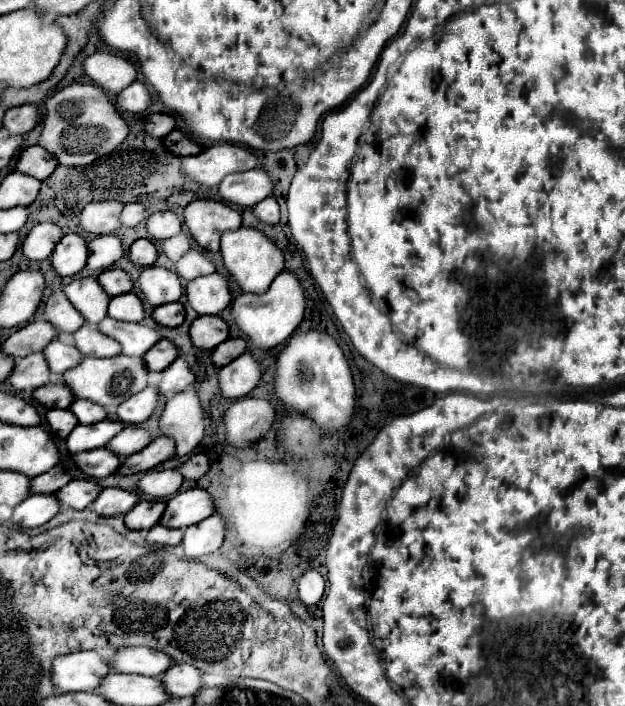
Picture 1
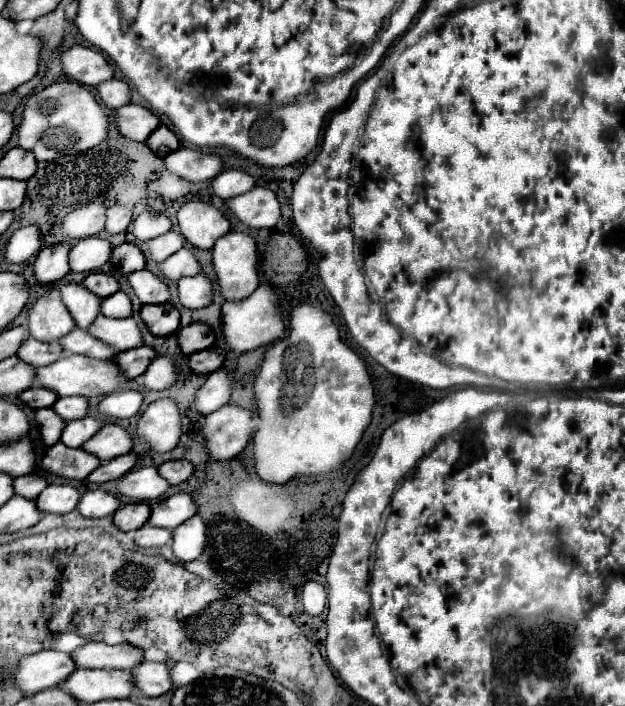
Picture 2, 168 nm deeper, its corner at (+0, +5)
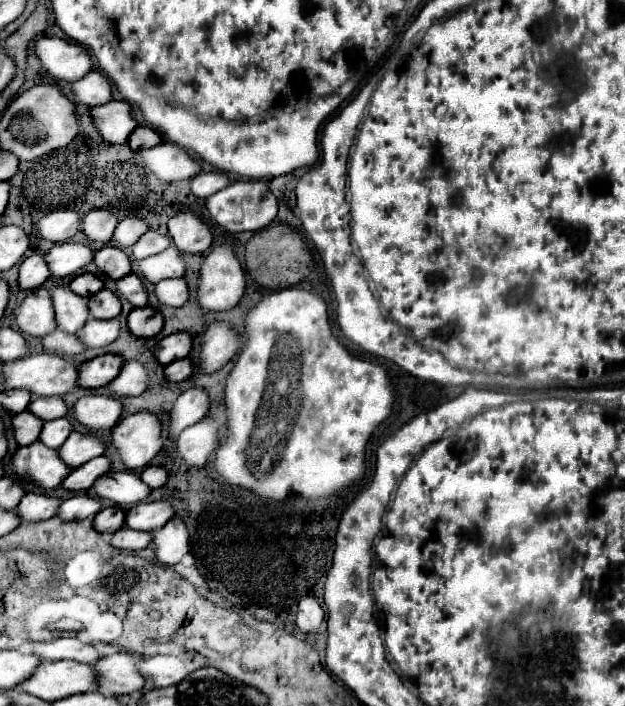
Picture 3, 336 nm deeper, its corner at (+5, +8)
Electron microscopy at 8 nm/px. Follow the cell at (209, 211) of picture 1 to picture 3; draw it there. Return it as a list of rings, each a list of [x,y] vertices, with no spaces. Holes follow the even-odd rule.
[[[181,211],[169,219],[169,235],[175,247],[183,253],[205,253],[211,247],[213,235],[209,227],[191,211]]]

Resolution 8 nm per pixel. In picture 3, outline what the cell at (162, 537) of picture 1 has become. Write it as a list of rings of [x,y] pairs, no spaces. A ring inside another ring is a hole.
[[[121,527],[113,535],[109,535],[109,543],[115,549],[125,549],[125,551],[145,549],[149,545],[149,541],[151,541],[151,533],[135,531],[135,529],[129,529],[129,527]]]

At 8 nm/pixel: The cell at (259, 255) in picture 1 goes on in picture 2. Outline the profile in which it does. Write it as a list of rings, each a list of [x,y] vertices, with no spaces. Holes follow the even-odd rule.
[[[228,232],[212,248],[214,270],[226,300],[250,296],[260,284],[258,246],[246,232]]]

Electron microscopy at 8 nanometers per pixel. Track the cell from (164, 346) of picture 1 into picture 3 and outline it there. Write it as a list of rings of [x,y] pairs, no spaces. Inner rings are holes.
[[[111,353],[81,363],[79,365],[79,387],[97,389],[97,387],[111,383],[111,379],[115,379],[115,375],[119,375],[121,365],[123,365],[123,359],[119,355],[111,355]]]

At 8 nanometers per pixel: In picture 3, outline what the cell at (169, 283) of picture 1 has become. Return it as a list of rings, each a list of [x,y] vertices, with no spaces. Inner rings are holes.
[[[129,273],[123,279],[117,281],[117,291],[133,305],[133,307],[145,307],[147,305],[147,291],[143,287],[143,281]]]

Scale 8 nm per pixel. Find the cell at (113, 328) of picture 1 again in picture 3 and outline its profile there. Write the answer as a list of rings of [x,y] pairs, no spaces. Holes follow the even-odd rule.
[[[89,319],[79,331],[77,337],[85,347],[105,347],[113,343],[119,335],[119,321],[109,319],[109,321],[97,321]]]

